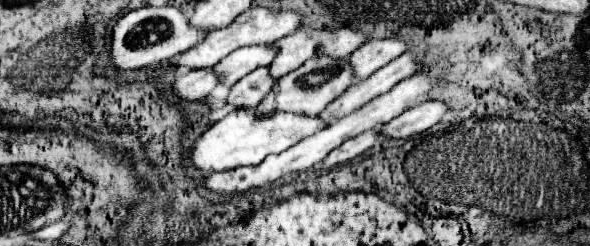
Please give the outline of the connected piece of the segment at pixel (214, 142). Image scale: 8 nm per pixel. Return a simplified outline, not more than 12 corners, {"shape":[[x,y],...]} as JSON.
{"shape":[[233,110],[195,138],[201,172],[261,164],[327,124]]}

